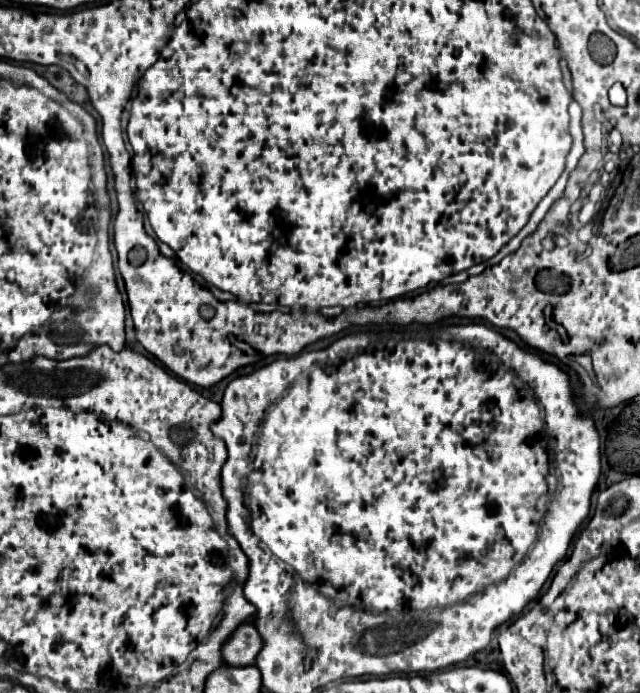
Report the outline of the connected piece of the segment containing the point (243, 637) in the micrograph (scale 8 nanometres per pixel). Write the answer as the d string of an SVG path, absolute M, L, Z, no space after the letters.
M240 624L222 644L222 658L232 666L254 664L256 654L262 648L262 640L252 624Z

